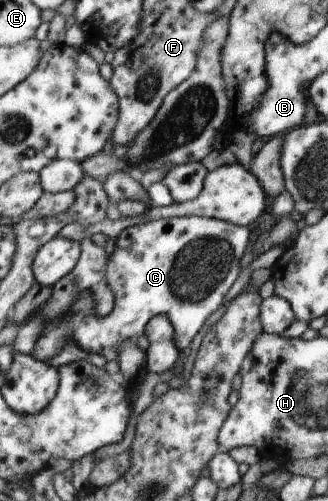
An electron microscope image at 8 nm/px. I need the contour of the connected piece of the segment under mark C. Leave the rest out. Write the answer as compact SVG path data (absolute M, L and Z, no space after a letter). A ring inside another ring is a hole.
M187 216L169 217L161 220L147 221L122 230L116 237L115 252L108 260L106 278L109 286L115 294L115 306L113 312L107 316L97 316L95 310L96 302L91 290L85 290L77 302L71 306L69 314L63 314L61 318L53 318L49 324L43 326L41 338L37 338L33 358L41 362L50 362L61 354L61 350L69 344L75 342L79 348L85 352L92 352L103 356L107 361L119 360L119 350L121 346L132 338L135 344L147 352L151 346L148 337L148 322L152 318L165 315L173 324L176 330L176 344L180 350L187 350L195 336L203 330L207 320L221 308L225 302L227 292L235 284L235 280L241 274L241 260L247 252L251 242L251 228L239 226L232 222L227 222L218 218Z

